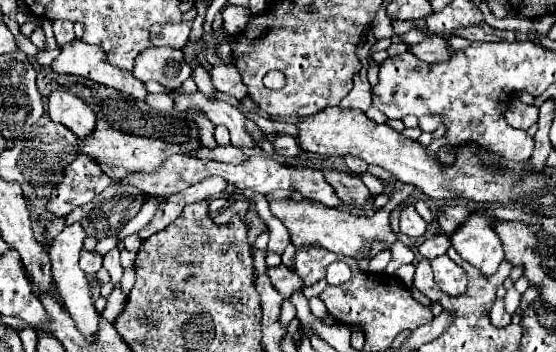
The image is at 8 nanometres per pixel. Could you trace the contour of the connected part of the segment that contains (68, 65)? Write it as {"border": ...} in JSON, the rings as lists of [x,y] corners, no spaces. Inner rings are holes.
{"border":[[[73,40],[61,46],[61,54],[51,62],[51,70],[57,74],[89,78],[93,82],[121,90],[137,100],[143,100],[147,96],[145,86],[137,78],[133,78],[131,72],[111,66],[105,60],[105,52],[101,52],[101,48],[93,48],[81,40]]]}

